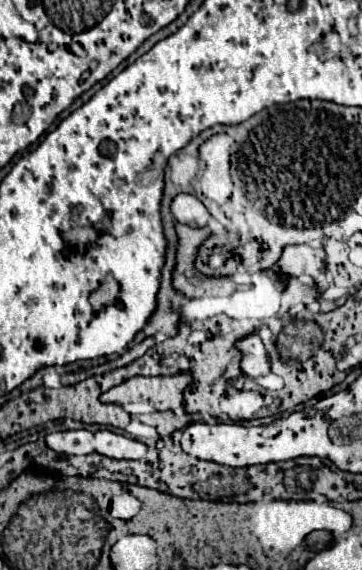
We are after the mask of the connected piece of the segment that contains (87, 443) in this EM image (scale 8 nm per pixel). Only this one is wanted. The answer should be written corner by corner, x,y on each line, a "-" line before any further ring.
67,430
47,436
47,446
59,454
91,454
95,452
93,434
89,430

